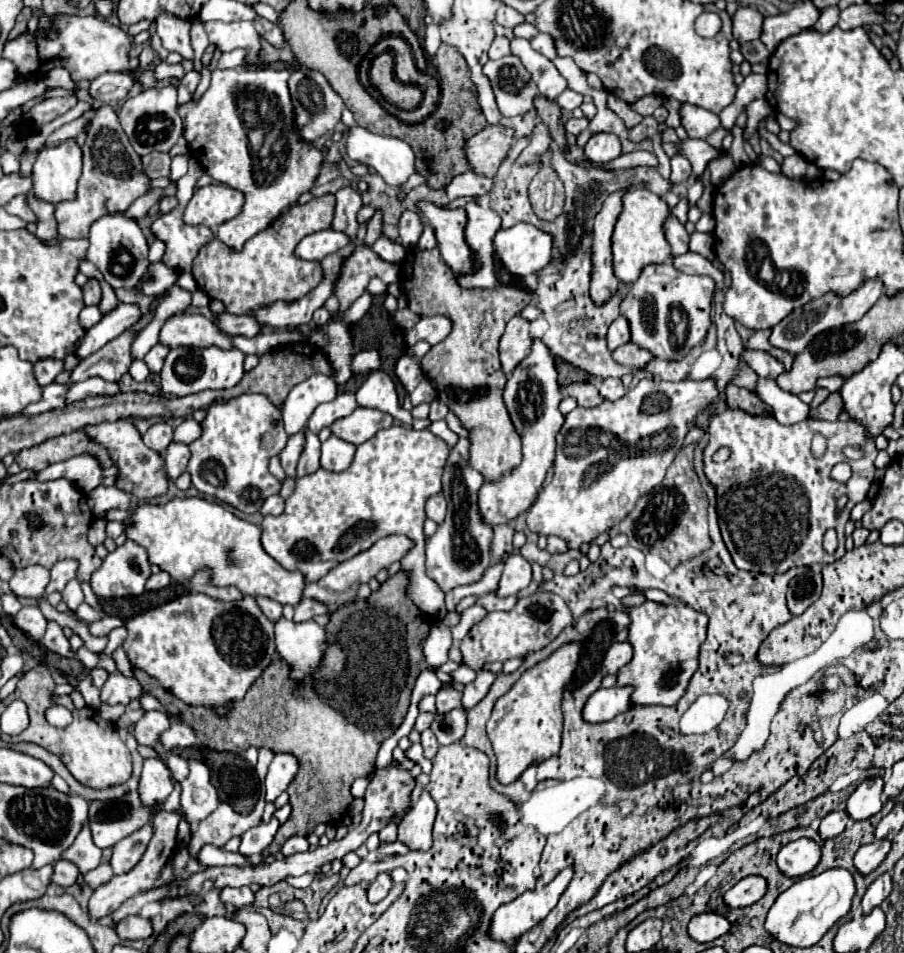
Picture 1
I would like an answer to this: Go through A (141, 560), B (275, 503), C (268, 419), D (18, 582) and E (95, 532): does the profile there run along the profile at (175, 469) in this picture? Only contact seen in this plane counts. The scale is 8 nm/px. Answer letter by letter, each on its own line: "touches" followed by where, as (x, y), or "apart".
A: apart
B: apart
C: touches (189, 457)
D: apart
E: apart

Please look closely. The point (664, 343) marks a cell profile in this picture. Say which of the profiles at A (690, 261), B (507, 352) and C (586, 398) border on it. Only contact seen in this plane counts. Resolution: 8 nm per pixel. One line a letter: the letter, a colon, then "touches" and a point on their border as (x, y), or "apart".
A: touches (693, 274)
B: apart
C: apart

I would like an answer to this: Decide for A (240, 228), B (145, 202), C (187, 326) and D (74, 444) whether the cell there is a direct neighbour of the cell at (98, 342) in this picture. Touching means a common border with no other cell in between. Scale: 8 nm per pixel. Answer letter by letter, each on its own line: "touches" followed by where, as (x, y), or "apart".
A: apart
B: apart
C: apart
D: apart

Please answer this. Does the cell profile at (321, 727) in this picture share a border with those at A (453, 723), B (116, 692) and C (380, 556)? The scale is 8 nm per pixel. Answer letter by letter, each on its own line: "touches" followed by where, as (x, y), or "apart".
A: apart
B: touches (139, 684)
C: touches (344, 604)

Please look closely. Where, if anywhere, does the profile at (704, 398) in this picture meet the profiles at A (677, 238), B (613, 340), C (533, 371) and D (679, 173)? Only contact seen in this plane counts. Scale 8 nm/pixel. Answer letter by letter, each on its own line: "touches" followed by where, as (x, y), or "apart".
A: apart
B: apart
C: touches (556, 442)
D: apart

